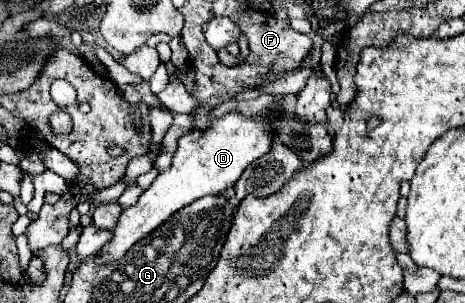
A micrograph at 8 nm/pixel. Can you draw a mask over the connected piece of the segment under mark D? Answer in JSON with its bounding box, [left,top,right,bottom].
[104,111,274,261]

